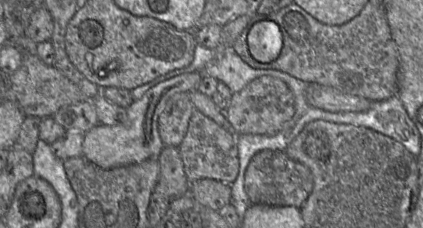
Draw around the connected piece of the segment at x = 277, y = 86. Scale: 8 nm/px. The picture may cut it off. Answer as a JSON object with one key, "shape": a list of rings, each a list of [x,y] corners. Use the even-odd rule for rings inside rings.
{"shape":[[[275,77],[254,79],[241,91],[233,93],[225,117],[236,135],[258,134],[273,136],[289,121],[295,112],[294,96],[288,85]]]}

